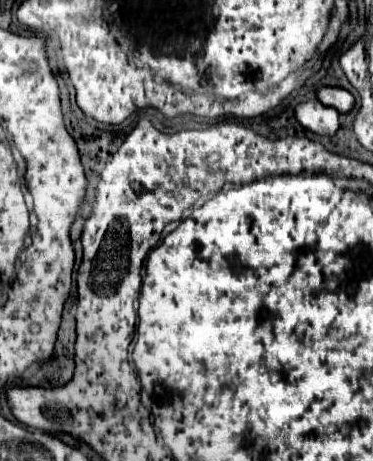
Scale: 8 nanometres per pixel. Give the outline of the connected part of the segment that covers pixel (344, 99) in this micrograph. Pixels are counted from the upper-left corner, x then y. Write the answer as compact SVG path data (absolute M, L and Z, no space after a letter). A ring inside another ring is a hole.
M323 87L317 91L317 97L323 105L337 109L339 113L349 113L355 107L355 99L349 91L341 87Z

